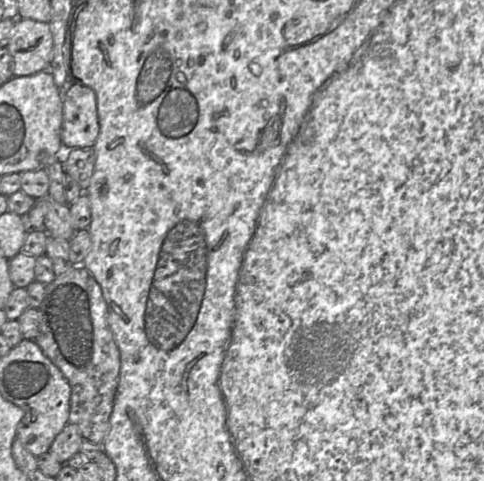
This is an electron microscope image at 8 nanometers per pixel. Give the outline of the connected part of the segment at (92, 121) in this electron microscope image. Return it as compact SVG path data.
M69 83L63 91L61 141L64 150L91 148L98 134L95 92L83 84Z

